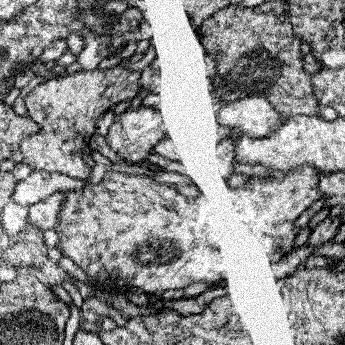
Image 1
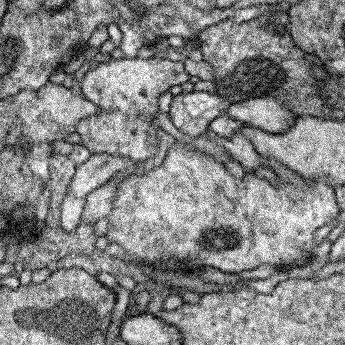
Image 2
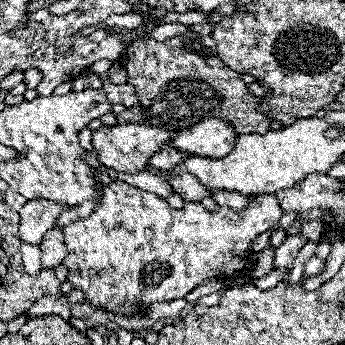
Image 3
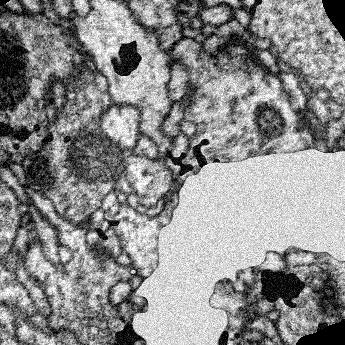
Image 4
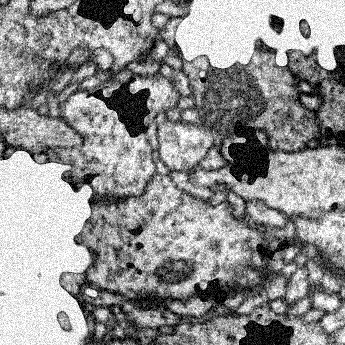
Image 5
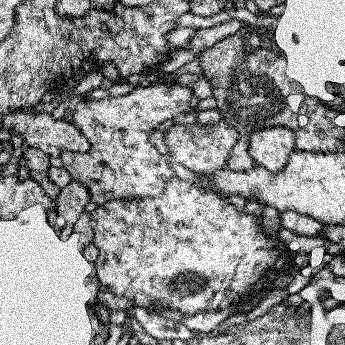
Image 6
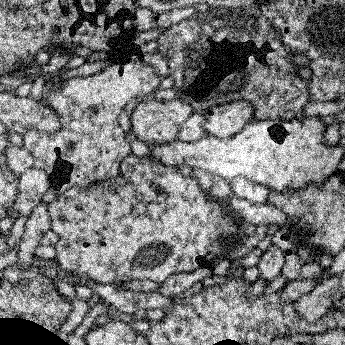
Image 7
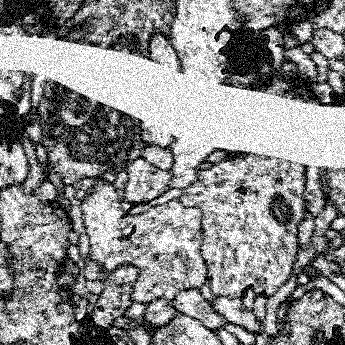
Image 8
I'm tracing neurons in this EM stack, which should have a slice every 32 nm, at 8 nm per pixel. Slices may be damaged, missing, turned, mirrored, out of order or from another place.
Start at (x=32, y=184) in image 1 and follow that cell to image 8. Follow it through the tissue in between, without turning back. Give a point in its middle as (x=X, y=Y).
(x=192, y=303)

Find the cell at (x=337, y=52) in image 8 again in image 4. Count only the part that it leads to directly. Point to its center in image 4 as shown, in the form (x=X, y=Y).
(x=218, y=15)

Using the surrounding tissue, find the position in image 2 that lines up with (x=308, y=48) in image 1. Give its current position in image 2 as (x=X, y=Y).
(x=310, y=57)

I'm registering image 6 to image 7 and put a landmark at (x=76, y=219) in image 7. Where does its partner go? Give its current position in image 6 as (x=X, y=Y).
(x=116, y=232)

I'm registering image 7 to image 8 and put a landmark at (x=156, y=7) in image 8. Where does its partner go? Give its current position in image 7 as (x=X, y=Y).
(x=281, y=99)

